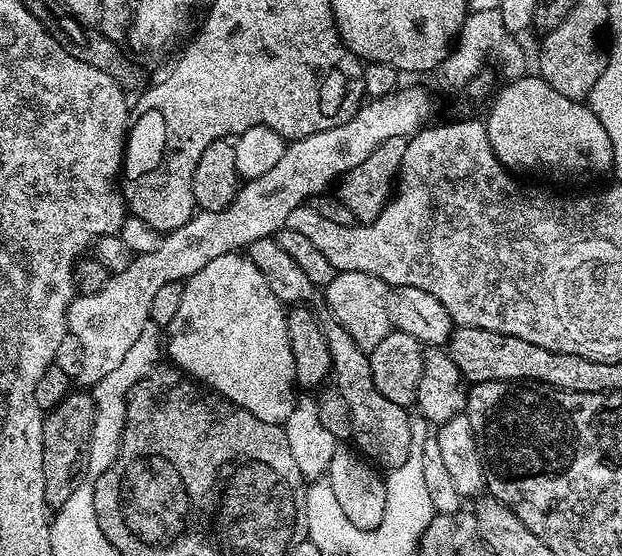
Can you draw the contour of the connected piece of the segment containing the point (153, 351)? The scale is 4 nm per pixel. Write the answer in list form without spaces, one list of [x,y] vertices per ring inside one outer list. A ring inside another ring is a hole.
[[[147,322],[141,328],[141,336],[133,340],[129,352],[121,359],[121,364],[109,372],[100,382],[94,383],[93,397],[95,399],[95,415],[93,416],[93,436],[89,436],[87,457],[85,459],[85,474],[91,480],[97,479],[117,460],[119,445],[123,439],[123,429],[127,419],[127,397],[131,390],[142,380],[161,358],[161,328],[156,322]],[[95,389],[95,390],[94,390]]]

